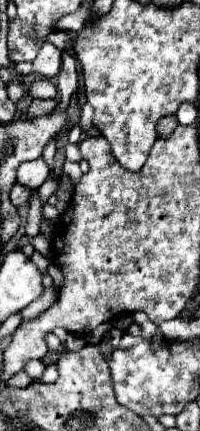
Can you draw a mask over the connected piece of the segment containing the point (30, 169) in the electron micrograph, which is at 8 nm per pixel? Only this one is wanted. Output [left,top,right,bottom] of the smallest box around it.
[17,159,51,189]

